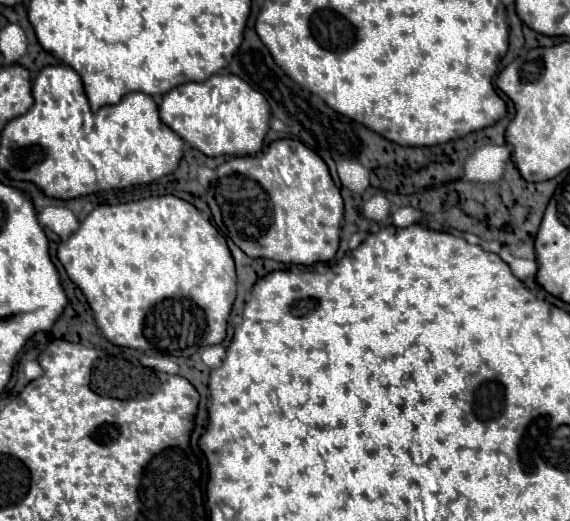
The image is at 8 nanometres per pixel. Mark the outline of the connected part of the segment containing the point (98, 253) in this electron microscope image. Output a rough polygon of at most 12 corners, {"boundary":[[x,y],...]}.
{"boundary":[[174,195],[96,207],[58,259],[102,335],[222,343],[226,239]]}

